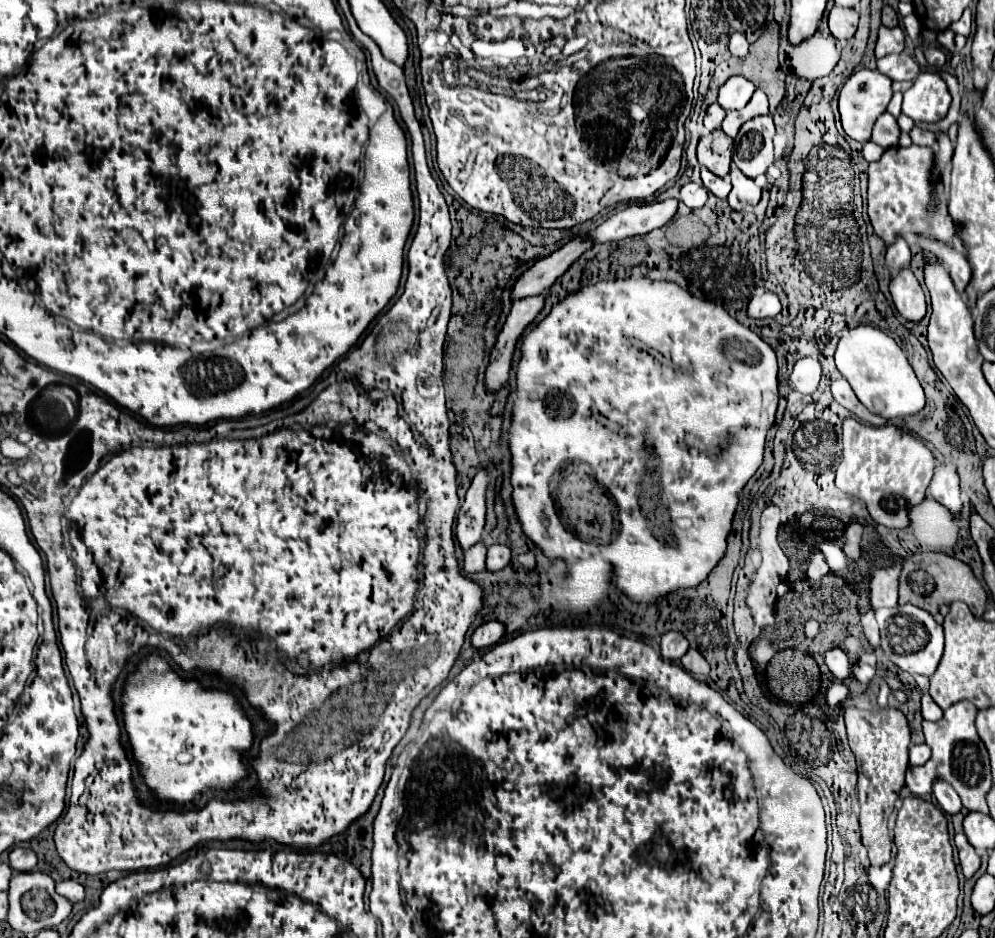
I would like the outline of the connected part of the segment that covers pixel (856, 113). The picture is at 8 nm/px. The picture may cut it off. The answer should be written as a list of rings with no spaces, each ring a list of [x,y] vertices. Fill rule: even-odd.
[[[868,68],[854,72],[840,90],[840,118],[842,118],[844,132],[862,144],[868,142],[876,118],[882,112],[886,112],[886,106],[890,100],[892,100],[892,80],[888,76]]]

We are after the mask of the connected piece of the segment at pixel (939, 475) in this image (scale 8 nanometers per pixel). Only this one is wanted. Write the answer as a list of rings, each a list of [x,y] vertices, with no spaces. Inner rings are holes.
[[[942,464],[936,468],[934,478],[928,488],[930,496],[940,502],[954,518],[960,518],[962,514],[962,498],[960,498],[960,486],[958,486],[958,474],[952,464]]]

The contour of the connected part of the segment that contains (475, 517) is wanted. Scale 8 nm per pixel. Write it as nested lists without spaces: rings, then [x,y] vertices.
[[[482,468],[474,480],[472,486],[466,492],[464,502],[458,508],[458,520],[456,520],[456,538],[464,550],[474,546],[474,542],[482,540],[482,530],[486,522],[486,490],[490,482],[490,470]]]

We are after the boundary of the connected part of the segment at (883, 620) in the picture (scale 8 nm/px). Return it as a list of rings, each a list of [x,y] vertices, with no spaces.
[[[898,606],[898,608],[880,608],[876,610],[876,620],[880,626],[882,650],[884,654],[904,672],[932,676],[942,652],[944,652],[944,634],[942,626],[924,610],[914,606]]]

